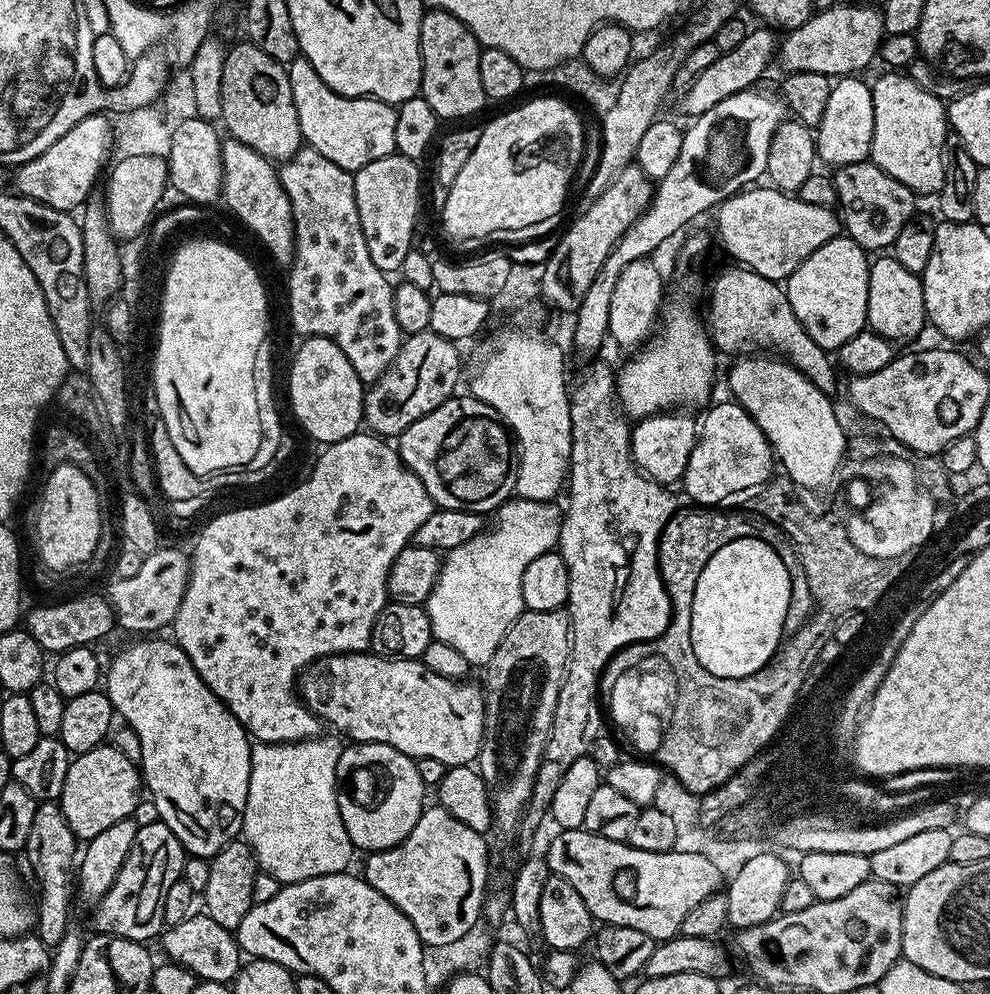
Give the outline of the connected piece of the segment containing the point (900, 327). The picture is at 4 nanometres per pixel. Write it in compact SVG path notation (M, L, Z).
M880 254L868 266L868 322L871 331L887 340L912 340L926 328L924 310L924 286L921 277L906 270L891 254Z

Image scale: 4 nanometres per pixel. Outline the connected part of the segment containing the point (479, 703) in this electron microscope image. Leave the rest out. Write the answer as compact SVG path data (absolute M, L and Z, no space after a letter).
M369 650L342 652L338 656L325 656L309 664L298 677L298 695L327 727L329 724L337 728L332 730L341 737L349 736L349 741L394 746L394 750L416 760L435 758L448 768L463 768L479 757L484 733L484 694L479 683L468 683L434 674L434 670L425 666L423 659L377 656Z

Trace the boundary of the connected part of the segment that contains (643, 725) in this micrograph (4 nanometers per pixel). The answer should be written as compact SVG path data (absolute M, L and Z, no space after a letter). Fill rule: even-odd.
M700 506L692 510L696 512L681 511L669 518L660 532L660 549L656 555L660 563L660 577L672 607L672 616L668 620L666 630L658 638L644 640L641 644L632 644L628 648L623 648L608 661L608 666L602 673L602 704L606 709L607 723L614 730L622 730L622 728L616 728L618 722L622 722L626 724L628 730L632 730L630 734L636 738L636 744L638 744L631 748L633 753L639 754L640 751L646 750L646 742L652 742L654 736L656 736L654 740L658 740L658 734L656 734L656 728L660 728L658 718L660 714L664 714L664 712L658 712L658 686L662 684L662 692L666 696L670 692L674 694L672 682L670 678L666 678L666 674L670 672L668 666L674 666L672 662L676 660L676 656L680 656L680 650L689 648L692 644L690 618L694 606L694 590L706 562L710 562L710 558L714 558L716 551L726 546L726 542L734 542L738 538L758 538L766 542L766 546L777 547L777 529L774 522L751 510L743 512L740 508L728 507L732 506ZM676 640L682 640L682 642L676 642ZM630 656L634 656L632 658L634 680L626 682L626 664L630 662L628 660ZM638 694L648 694L648 698L638 700Z

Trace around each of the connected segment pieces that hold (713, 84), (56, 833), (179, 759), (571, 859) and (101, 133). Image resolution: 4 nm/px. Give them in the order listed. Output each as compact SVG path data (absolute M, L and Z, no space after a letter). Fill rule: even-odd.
M753 27L748 36L742 38L742 42L738 42L734 50L721 54L718 62L714 62L714 66L706 66L706 70L702 70L698 78L694 78L690 90L682 93L684 112L688 118L706 114L706 110L718 106L722 98L730 98L730 94L738 94L747 88L756 88L759 85L758 82L763 78L764 71L771 66L772 59L774 62L778 56L778 36L777 38L775 36L777 33L771 27L759 27Z
M40 802L36 805L34 823L30 826L30 838L26 842L24 852L28 856L28 864L40 883L44 892L52 892L38 900L38 923L34 929L39 943L45 946L54 946L62 942L62 938L70 930L68 924L68 900L62 893L67 890L68 883L74 880L74 865L78 860L78 841L64 821L64 815L59 803Z
M140 638L137 644L132 644L129 648L124 648L112 660L112 665L106 668L106 691L110 702L112 703L115 715L120 716L126 723L132 727L134 735L140 739L140 756L138 755L138 767L142 773L143 783L146 785L146 792L152 795L152 804L156 807L155 815L166 826L170 826L170 830L176 835L176 844L184 847L189 857L205 857L211 858L216 856L224 849L231 840L237 839L241 835L244 827L244 811L246 810L246 798L250 790L250 766L252 765L252 745L247 732L238 722L238 718L234 718L234 714L224 703L220 701L210 690L210 686L206 686L206 682L202 682L202 678L198 674L198 670L194 670L194 666L190 662L190 658L186 658L186 654L171 639L156 640L160 638Z
M566 828L555 834L546 851L549 869L578 890L593 921L601 925L630 926L657 942L669 940L679 933L682 918L698 902L721 891L720 872L703 854L634 849L627 842L602 838L583 828Z
M97 114L82 118L78 126L66 130L62 138L44 146L42 154L38 154L33 160L27 160L15 169L15 191L46 206L54 206L54 210L72 212L79 209L97 187L96 179L99 178L100 171L101 176L105 171L104 159L113 148L113 121L107 115Z

